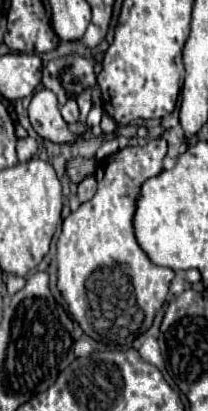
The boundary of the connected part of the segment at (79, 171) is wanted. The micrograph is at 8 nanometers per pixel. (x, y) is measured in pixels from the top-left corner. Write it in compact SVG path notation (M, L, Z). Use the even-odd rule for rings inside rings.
M71 158L69 162L67 162L67 166L65 166L65 170L67 170L67 178L69 178L69 182L73 182L73 184L79 184L81 180L85 180L87 176L91 176L93 172L95 172L95 158Z

